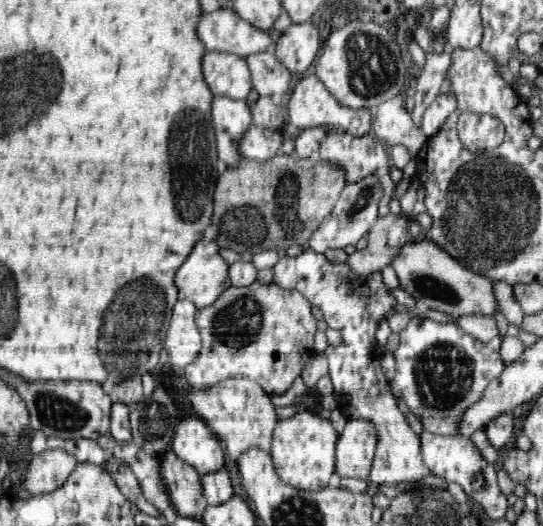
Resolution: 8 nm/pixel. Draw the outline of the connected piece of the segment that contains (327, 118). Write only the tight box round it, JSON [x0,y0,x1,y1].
[288,74,371,135]

